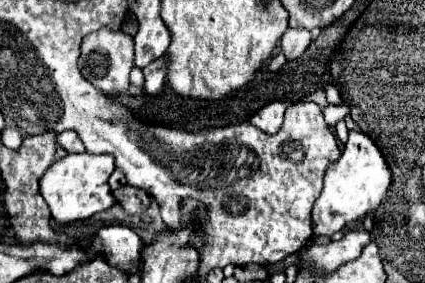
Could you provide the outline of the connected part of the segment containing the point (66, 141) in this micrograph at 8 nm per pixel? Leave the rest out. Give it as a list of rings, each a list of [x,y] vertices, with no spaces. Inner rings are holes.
[[[71,130],[61,132],[61,134],[57,136],[57,142],[59,142],[67,152],[83,152],[83,150],[85,150],[85,146],[83,146],[81,140],[79,140],[79,136],[77,136],[75,132],[71,132]]]

